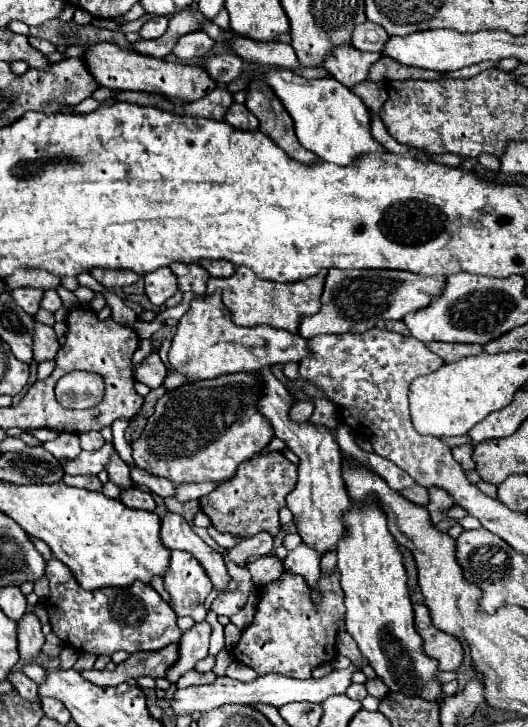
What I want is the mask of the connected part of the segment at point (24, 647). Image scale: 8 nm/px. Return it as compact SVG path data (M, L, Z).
M25 612L23 618L17 622L17 642L19 642L19 656L25 662L31 662L31 658L41 650L45 636L33 612Z

